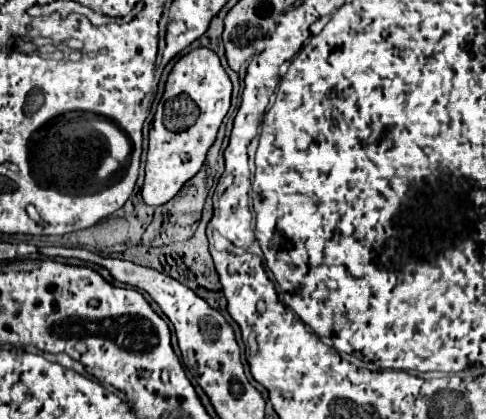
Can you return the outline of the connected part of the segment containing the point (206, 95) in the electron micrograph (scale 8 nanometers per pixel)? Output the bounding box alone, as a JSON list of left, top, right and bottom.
[142,47,232,207]

